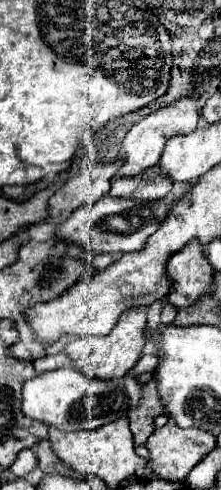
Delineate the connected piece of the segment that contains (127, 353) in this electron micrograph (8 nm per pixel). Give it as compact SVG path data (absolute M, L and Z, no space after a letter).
M134 307L122 313L118 325L104 337L78 337L72 339L64 353L74 359L76 367L82 369L88 377L122 377L126 375L136 361L142 357L142 349L148 339L148 307Z

